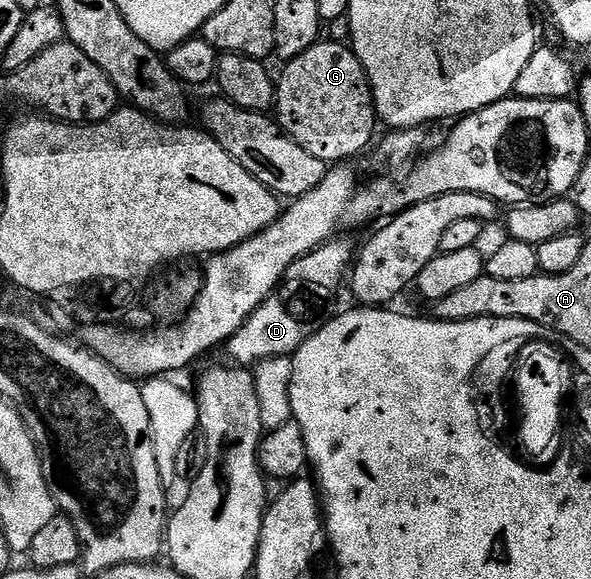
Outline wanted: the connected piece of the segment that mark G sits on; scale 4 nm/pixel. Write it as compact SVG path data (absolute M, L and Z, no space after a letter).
M328 39L318 40L303 55L284 66L285 70L275 81L277 100L275 120L291 140L299 143L307 155L323 159L327 163L345 163L348 157L357 157L373 141L373 132L379 126L377 109L373 105L373 90L369 88L369 77L361 61L348 44Z

